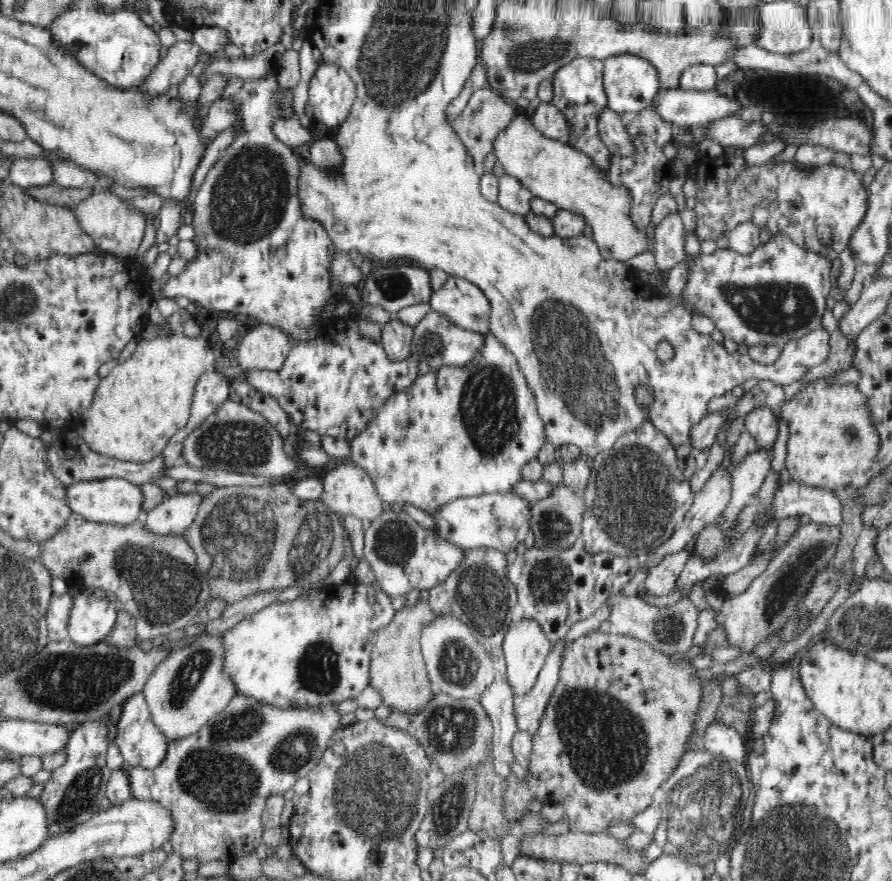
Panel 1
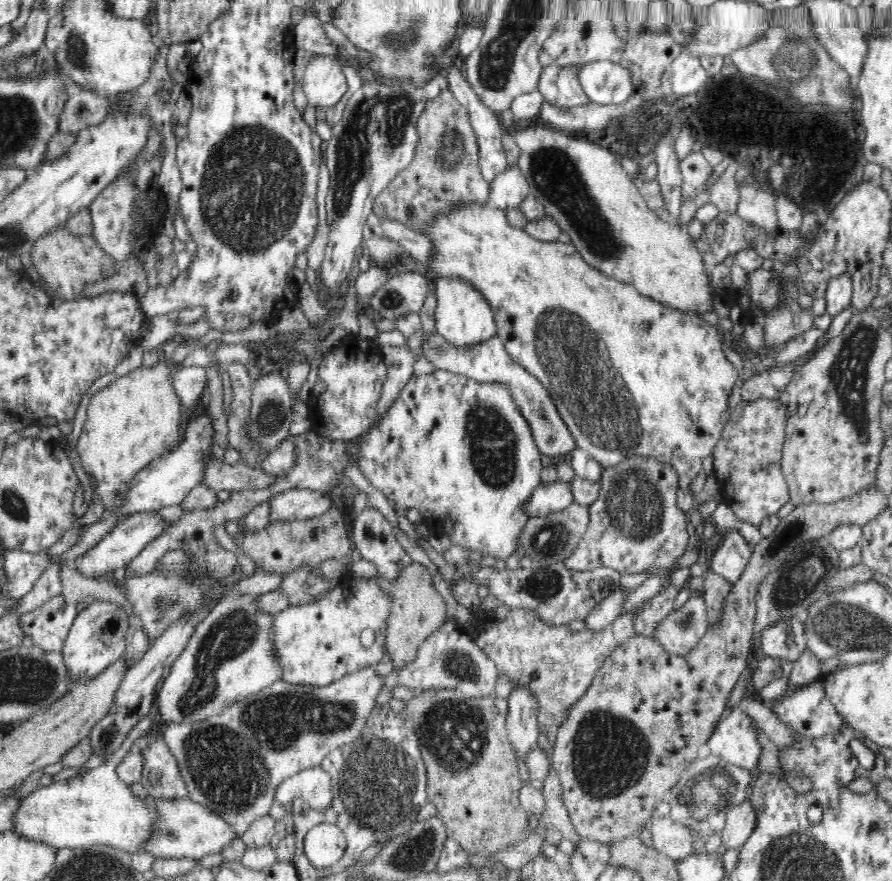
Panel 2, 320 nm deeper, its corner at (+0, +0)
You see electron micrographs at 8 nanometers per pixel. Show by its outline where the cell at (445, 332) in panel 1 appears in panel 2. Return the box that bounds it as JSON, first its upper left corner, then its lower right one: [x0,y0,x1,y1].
[420,331,577,457]

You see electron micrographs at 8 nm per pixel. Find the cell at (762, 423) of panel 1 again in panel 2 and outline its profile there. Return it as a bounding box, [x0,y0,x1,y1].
[708,399,789,526]

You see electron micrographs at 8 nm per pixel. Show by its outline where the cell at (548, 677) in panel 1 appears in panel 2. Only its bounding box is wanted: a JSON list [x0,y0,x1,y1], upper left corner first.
[584,586,629,632]

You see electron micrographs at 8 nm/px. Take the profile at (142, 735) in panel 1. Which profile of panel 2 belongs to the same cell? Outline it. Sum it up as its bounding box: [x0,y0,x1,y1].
[140,730,189,798]

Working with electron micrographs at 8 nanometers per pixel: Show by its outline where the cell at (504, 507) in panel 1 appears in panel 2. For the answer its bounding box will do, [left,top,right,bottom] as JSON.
[523,464,574,519]

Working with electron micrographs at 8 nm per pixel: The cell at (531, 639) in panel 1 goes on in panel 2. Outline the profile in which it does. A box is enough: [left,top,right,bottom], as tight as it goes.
[507,686,539,759]

